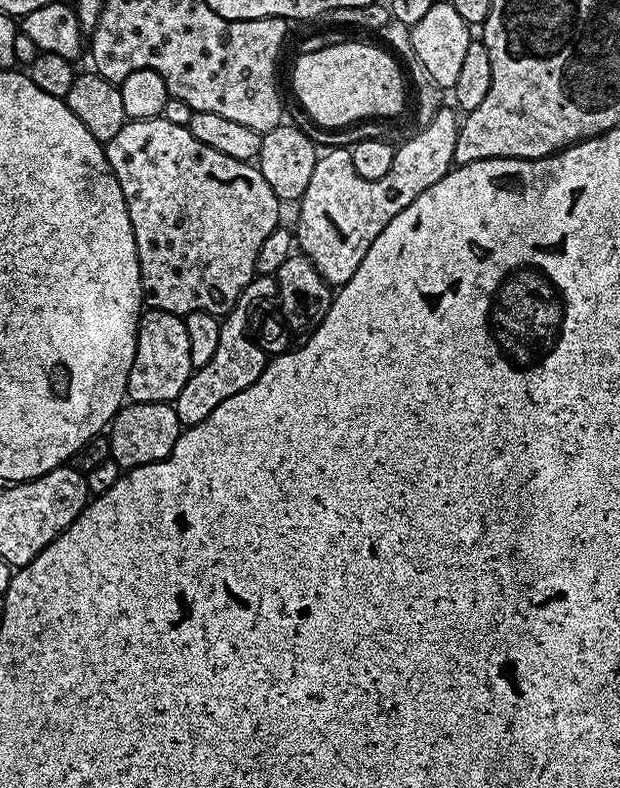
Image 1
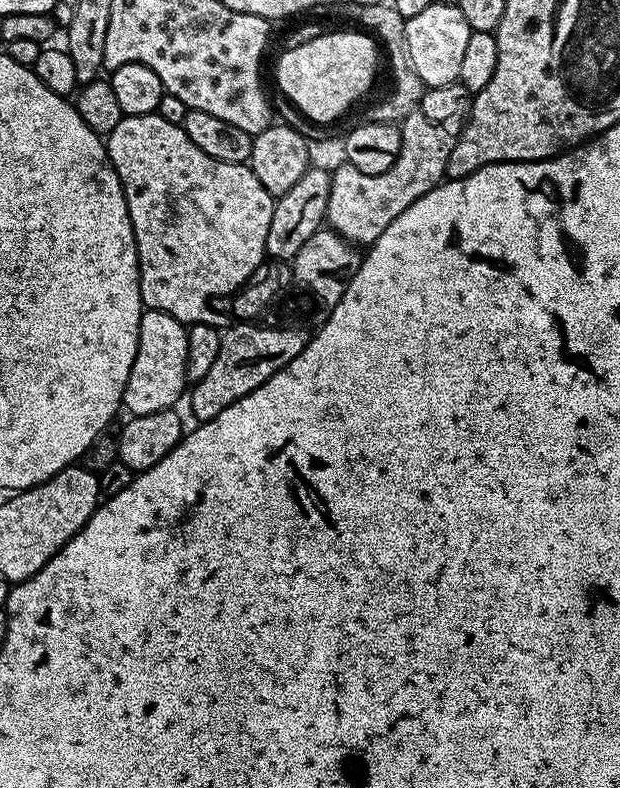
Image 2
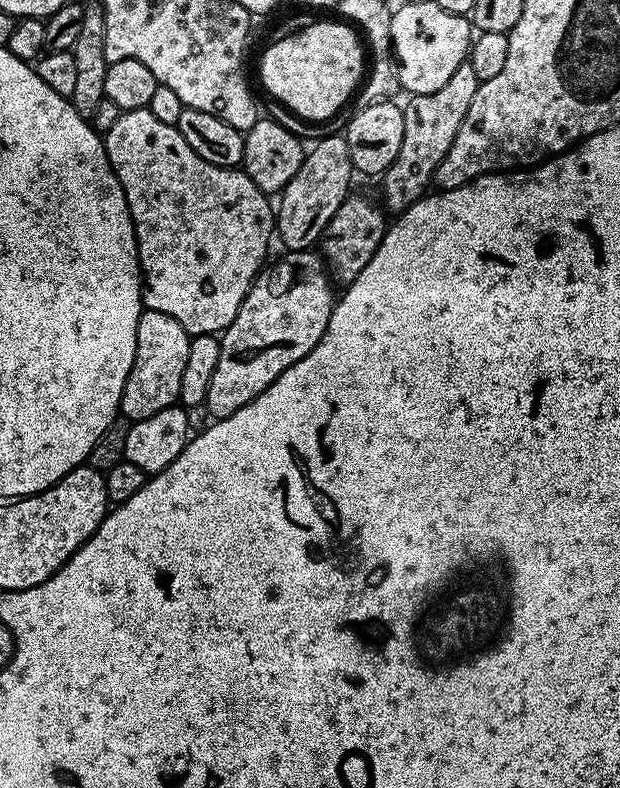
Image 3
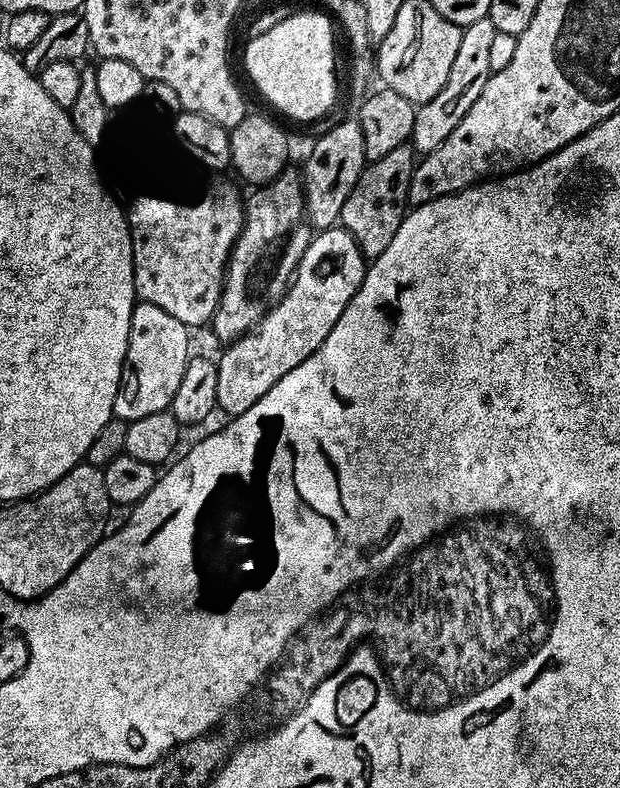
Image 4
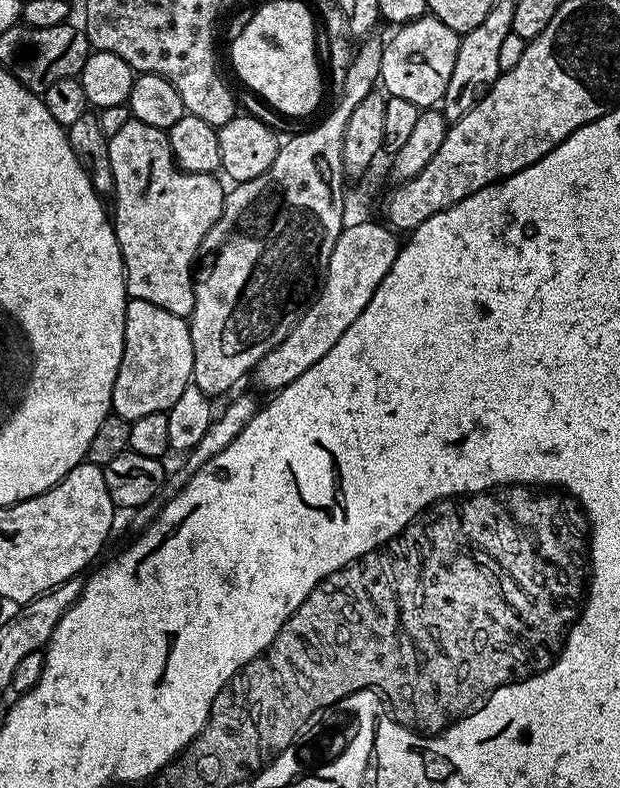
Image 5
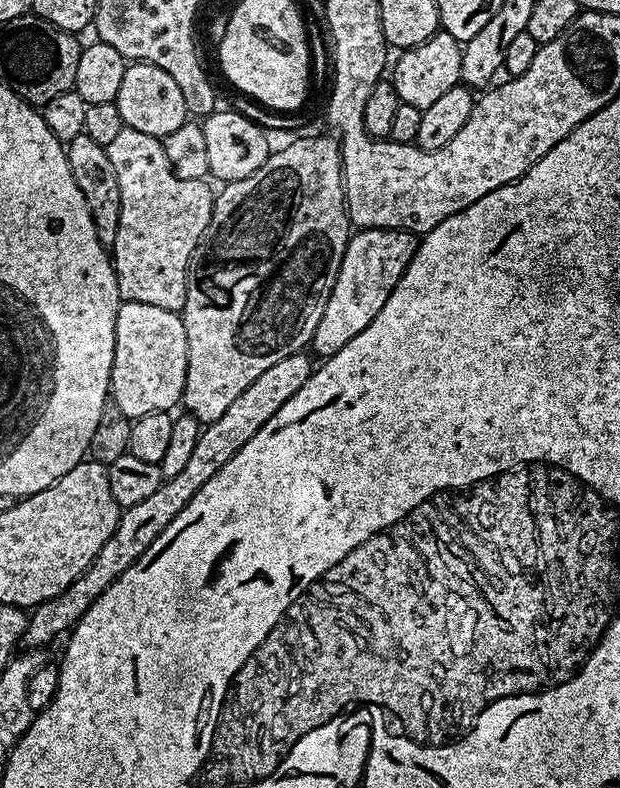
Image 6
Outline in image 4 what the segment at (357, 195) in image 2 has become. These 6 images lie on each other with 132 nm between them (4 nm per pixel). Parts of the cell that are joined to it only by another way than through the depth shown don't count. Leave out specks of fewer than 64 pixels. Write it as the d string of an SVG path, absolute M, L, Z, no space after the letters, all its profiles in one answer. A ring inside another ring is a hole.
M487 18L474 22L469 28L462 31L462 43L458 46L458 55L450 66L450 78L446 78L446 86L430 98L430 102L419 105L414 118L414 130L412 131L411 147L417 153L427 154L433 152L450 134L454 134L454 126L466 118L470 106L478 102L478 94L486 87L486 82L492 77L490 70L490 45L493 42L494 22Z

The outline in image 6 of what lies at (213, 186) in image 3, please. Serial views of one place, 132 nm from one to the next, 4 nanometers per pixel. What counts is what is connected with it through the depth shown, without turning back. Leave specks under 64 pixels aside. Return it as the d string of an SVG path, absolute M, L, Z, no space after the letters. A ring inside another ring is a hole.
M123 127L107 149L110 162L114 162L114 174L118 174L118 190L122 194L122 218L118 222L118 234L110 246L121 301L146 302L150 306L162 306L162 310L183 313L188 289L188 264L208 229L214 203L213 189L208 189L204 180L178 178L170 162L166 162L164 141L159 136Z

